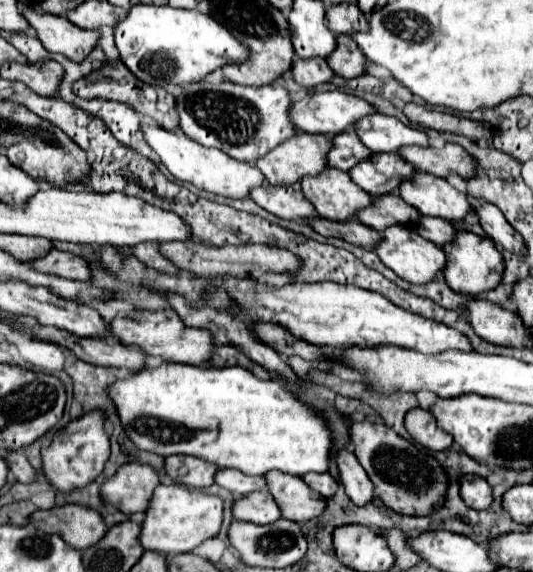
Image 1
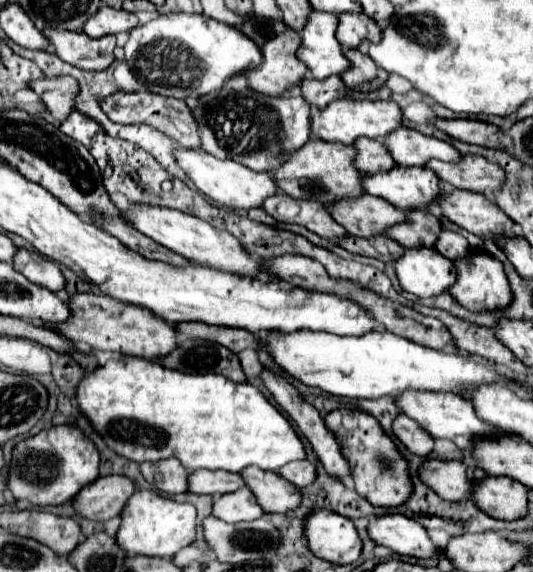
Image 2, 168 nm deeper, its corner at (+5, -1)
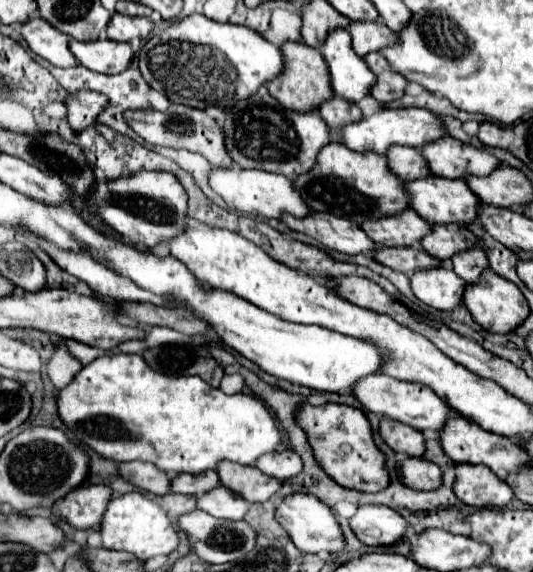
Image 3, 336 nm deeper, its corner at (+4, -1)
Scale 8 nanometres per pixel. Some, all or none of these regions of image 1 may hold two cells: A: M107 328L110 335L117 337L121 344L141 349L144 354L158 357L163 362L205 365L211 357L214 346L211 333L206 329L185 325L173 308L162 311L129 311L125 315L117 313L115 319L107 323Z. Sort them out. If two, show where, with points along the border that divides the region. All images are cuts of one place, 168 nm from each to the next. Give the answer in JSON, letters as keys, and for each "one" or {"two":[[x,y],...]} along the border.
{"A":"one"}

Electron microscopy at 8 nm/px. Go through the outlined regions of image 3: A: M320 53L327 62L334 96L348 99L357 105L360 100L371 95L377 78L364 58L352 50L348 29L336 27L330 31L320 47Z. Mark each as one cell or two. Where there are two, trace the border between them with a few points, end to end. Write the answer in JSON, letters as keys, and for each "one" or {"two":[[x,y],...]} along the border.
{"A":"one"}

